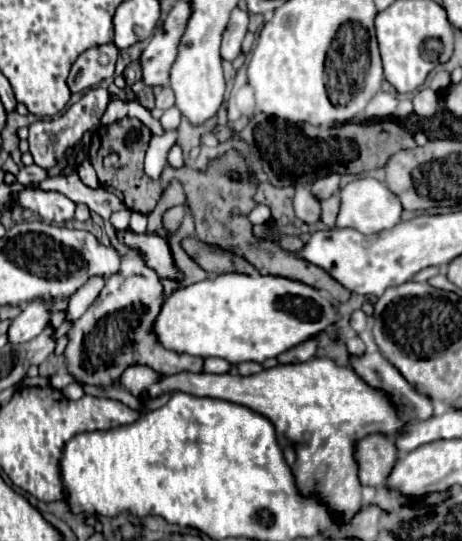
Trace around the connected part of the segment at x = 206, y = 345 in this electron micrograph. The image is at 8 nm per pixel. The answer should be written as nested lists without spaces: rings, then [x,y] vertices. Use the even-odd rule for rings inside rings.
[[[223,273],[213,275],[213,279],[203,279],[199,283],[175,289],[171,295],[167,295],[153,323],[153,333],[165,349],[175,353],[189,353],[195,357],[221,357],[229,363],[243,361],[263,363],[265,359],[277,357],[279,353],[321,333],[333,321],[335,321],[333,303],[317,289],[303,285],[301,281],[287,281],[285,277],[267,275]]]

